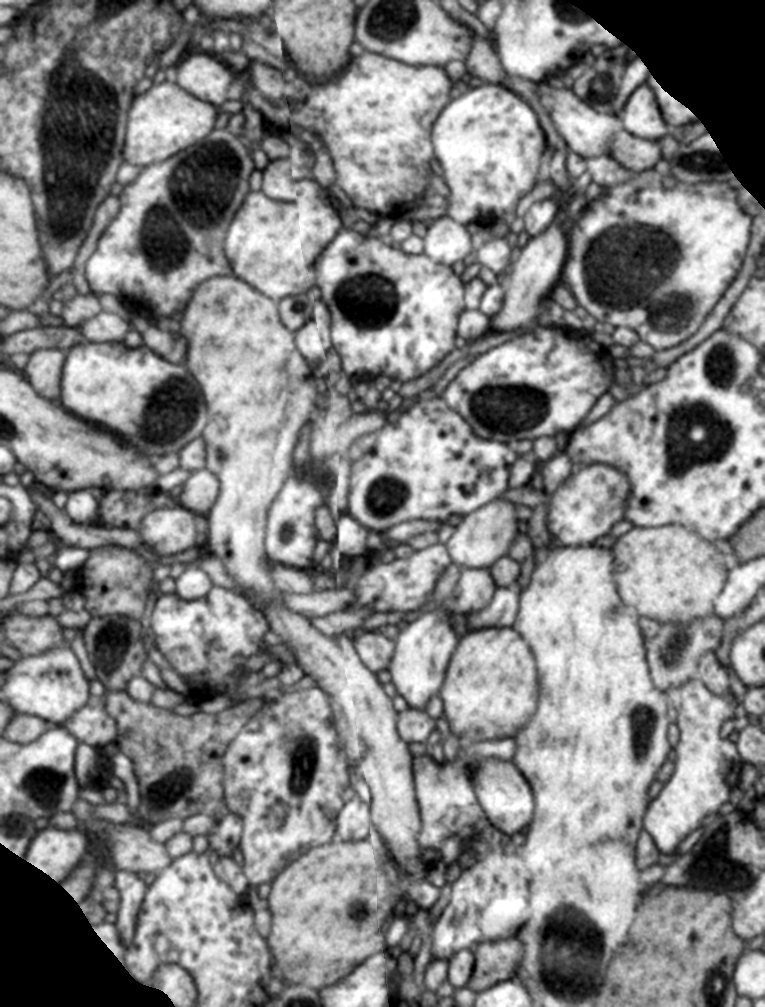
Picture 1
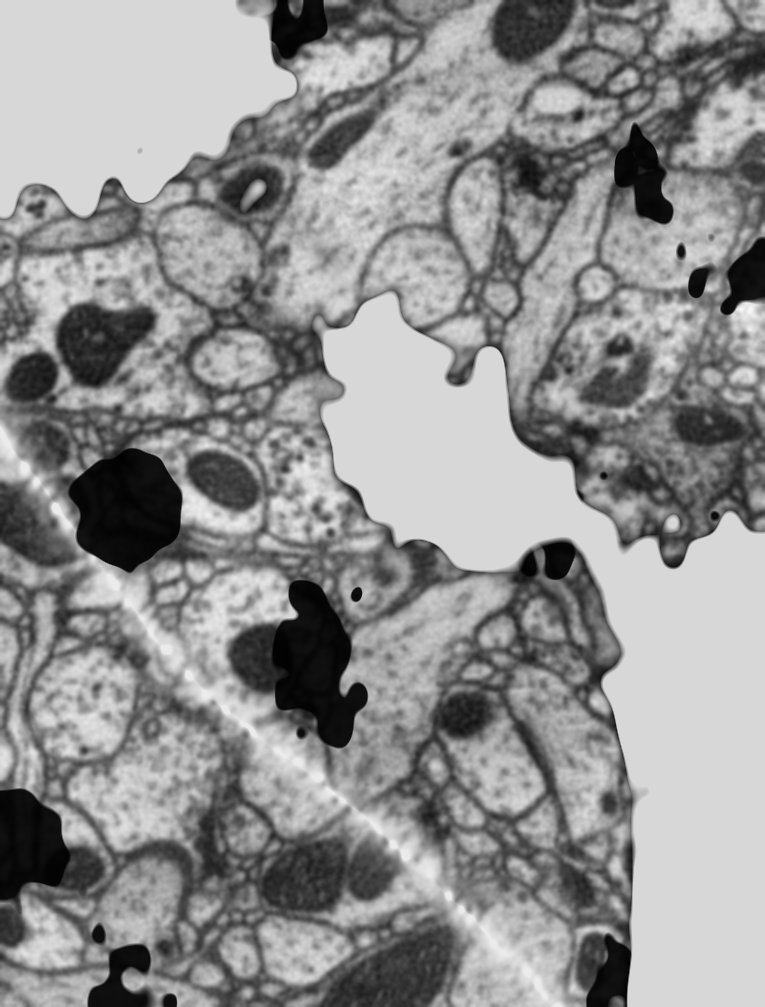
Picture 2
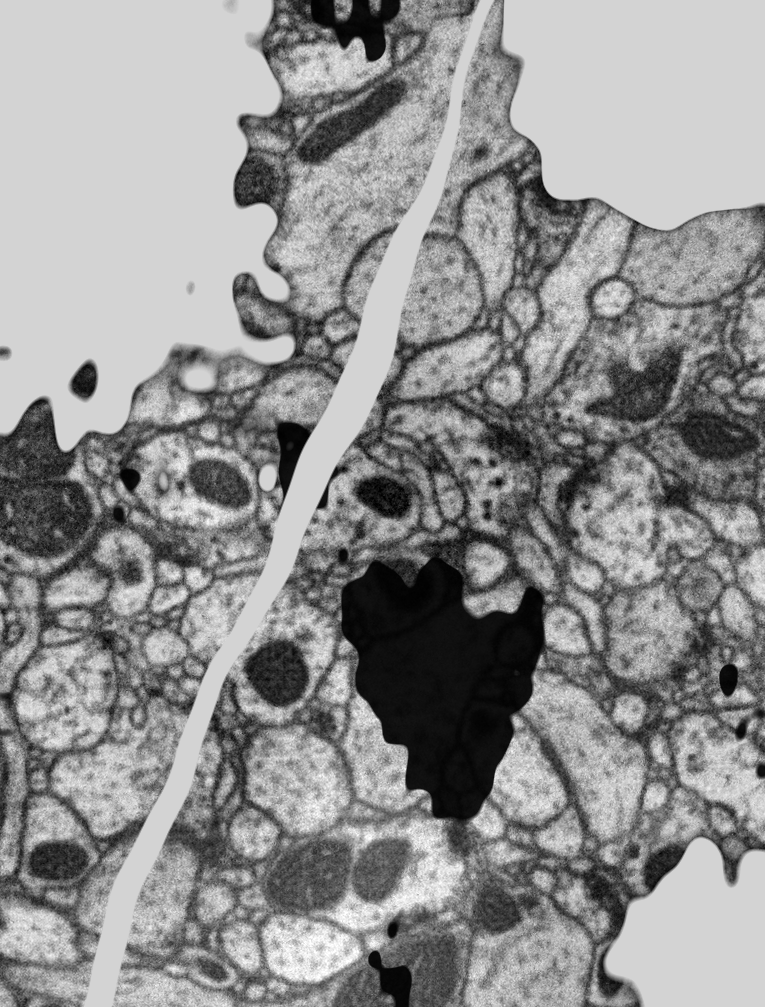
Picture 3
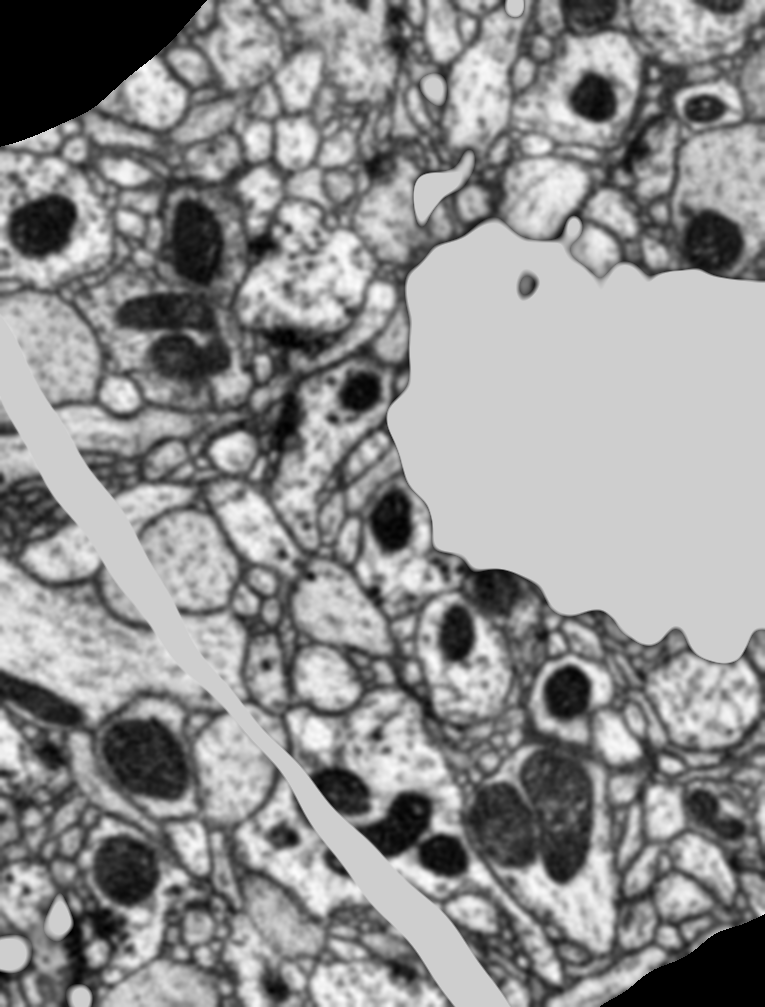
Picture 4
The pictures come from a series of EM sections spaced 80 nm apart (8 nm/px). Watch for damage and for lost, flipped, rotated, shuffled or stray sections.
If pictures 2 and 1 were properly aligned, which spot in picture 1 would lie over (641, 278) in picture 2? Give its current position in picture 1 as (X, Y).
(323, 853)

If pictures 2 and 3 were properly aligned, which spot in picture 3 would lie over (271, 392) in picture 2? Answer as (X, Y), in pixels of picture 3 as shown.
(261, 392)

